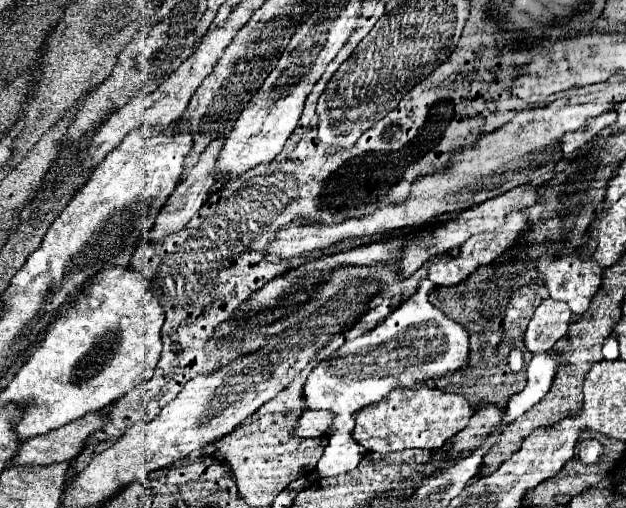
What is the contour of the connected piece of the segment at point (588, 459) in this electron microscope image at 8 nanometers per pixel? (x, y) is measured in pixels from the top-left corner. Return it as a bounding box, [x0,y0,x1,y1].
[578,439,603,464]

